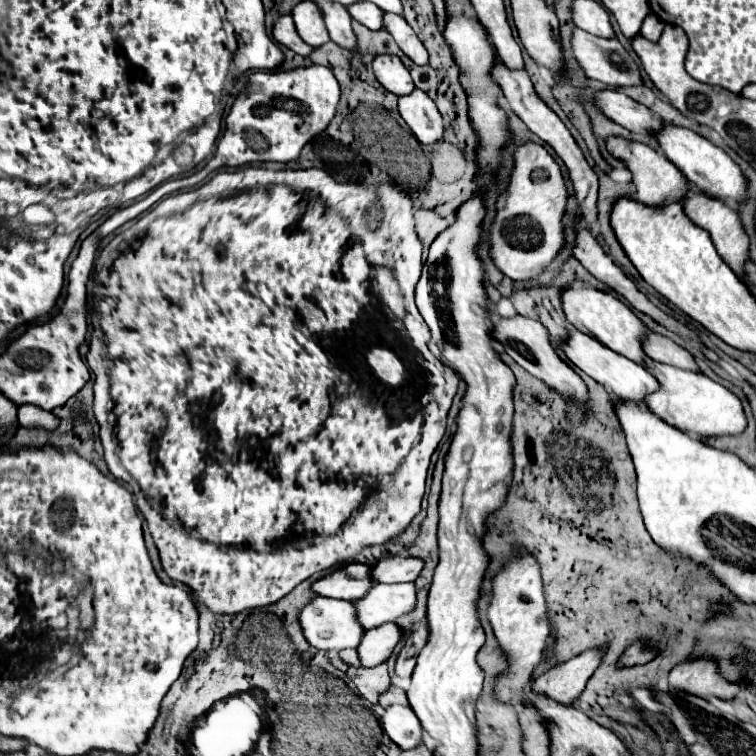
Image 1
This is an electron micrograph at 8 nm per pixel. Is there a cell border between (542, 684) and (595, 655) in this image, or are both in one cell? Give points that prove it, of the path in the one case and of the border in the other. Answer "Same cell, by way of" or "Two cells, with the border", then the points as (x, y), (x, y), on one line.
Same cell, by way of (542, 680)

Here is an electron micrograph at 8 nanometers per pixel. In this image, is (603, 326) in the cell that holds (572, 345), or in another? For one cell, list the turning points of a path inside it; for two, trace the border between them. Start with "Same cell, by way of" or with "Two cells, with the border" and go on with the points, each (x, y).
Two cells, with the border (570, 325), (574, 326), (578, 331), (594, 337), (596, 341), (605, 345), (608, 349), (627, 357), (630, 361), (643, 364)

